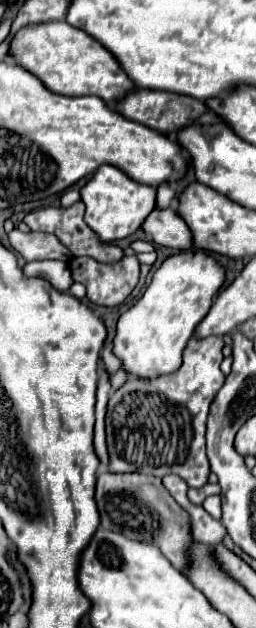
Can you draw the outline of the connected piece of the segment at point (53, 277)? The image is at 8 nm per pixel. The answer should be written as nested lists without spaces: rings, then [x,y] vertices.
[[[42,260],[42,262],[28,262],[24,266],[24,274],[28,276],[40,276],[48,280],[58,292],[68,292],[74,284],[68,264],[60,260]]]

